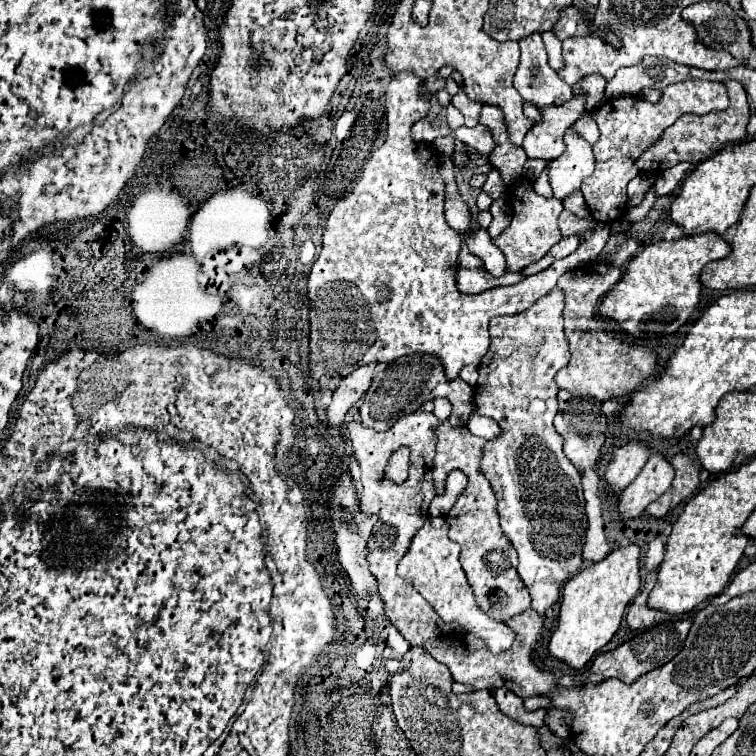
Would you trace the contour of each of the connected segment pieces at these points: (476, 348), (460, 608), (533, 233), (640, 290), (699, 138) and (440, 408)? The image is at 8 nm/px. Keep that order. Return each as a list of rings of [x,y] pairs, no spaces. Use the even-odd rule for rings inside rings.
[[[599,223],[594,231],[588,233],[584,242],[580,244],[575,252],[570,256],[557,260],[548,270],[528,276],[522,282],[514,286],[504,286],[504,288],[492,288],[476,296],[462,294],[458,288],[448,290],[448,330],[408,330],[408,354],[420,352],[420,354],[432,354],[444,364],[444,374],[448,380],[458,378],[462,366],[466,364],[480,364],[484,358],[490,338],[488,338],[488,320],[492,316],[502,316],[502,314],[518,314],[522,310],[528,310],[538,298],[546,296],[554,286],[556,280],[570,270],[575,270],[578,266],[594,262],[608,241],[610,225]]]
[[[428,518],[428,522],[420,528],[420,532],[414,536],[410,550],[402,558],[398,566],[398,574],[412,582],[412,586],[428,600],[428,604],[436,610],[444,622],[458,622],[466,632],[486,640],[488,648],[496,654],[508,650],[514,642],[514,632],[504,626],[502,622],[496,622],[494,618],[488,618],[480,606],[474,600],[472,586],[466,580],[466,574],[458,562],[460,546],[448,538],[448,524],[444,518]]]
[[[518,178],[510,188],[508,188],[508,200],[512,204],[512,224],[498,236],[494,238],[494,246],[502,250],[506,256],[506,272],[520,272],[524,266],[538,262],[546,252],[560,242],[562,234],[558,228],[558,216],[562,212],[562,202],[556,198],[542,198],[532,190],[532,182],[526,178]]]
[[[712,232],[674,242],[654,242],[628,262],[620,282],[604,296],[598,316],[618,322],[626,334],[674,334],[690,318],[700,300],[702,268],[712,260],[728,256],[730,250],[730,244]]]
[[[728,78],[722,80],[722,84],[728,90],[728,98],[730,98],[730,106],[728,110],[722,112],[708,112],[704,116],[696,116],[696,114],[684,114],[678,118],[676,124],[672,124],[668,130],[664,130],[662,138],[658,140],[658,144],[654,144],[652,148],[648,148],[636,162],[636,166],[642,172],[664,172],[680,162],[690,162],[690,164],[700,164],[706,158],[710,158],[712,154],[720,152],[726,144],[732,142],[742,142],[746,140],[746,124],[748,124],[748,100],[746,100],[746,92],[740,86],[740,82]]]
[[[436,398],[434,400],[434,410],[432,412],[436,414],[436,418],[446,420],[450,416],[450,410],[452,410],[452,404],[446,398]]]

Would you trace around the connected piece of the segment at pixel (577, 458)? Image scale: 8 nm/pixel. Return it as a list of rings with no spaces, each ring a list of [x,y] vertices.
[[[566,390],[558,392],[558,402],[560,410],[556,414],[554,426],[556,432],[564,438],[564,454],[568,456],[568,460],[574,462],[578,470],[598,468],[598,452],[604,444],[606,434],[606,416],[602,412],[602,402],[592,396],[574,396],[568,394]]]

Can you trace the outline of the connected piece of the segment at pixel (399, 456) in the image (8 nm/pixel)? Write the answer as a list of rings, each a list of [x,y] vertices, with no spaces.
[[[400,448],[398,452],[394,452],[394,456],[390,458],[390,462],[386,466],[386,474],[396,484],[400,484],[400,482],[404,482],[404,478],[408,478],[408,448]]]

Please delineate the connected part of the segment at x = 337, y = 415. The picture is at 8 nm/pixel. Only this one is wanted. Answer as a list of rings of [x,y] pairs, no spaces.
[[[376,364],[360,366],[354,370],[350,376],[346,376],[340,384],[340,388],[334,392],[332,402],[328,406],[328,422],[330,426],[338,426],[344,422],[346,412],[360,400],[362,394],[368,392],[370,382],[372,382],[372,372]]]

